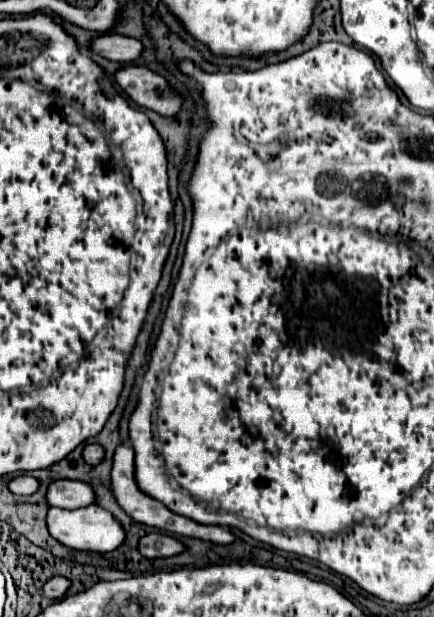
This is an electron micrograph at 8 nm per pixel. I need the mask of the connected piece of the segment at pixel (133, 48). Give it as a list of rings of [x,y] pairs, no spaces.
[[[105,34],[95,38],[93,52],[115,62],[133,62],[143,54],[145,46],[139,38],[123,36],[123,34]]]

